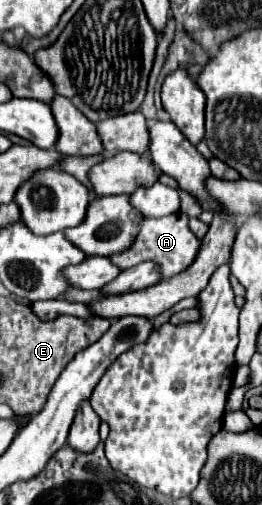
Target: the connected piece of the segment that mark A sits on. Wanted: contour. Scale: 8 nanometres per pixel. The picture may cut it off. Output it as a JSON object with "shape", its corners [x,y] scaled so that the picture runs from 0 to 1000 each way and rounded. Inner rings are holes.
{"shape":[[[672,420],[672,424],[626,428],[626,432],[542,432],[527,467],[511,471],[504,487],[473,499],[427,503],[420,519],[435,527],[450,527],[458,535],[481,535],[481,531],[504,531],[534,519],[588,515],[611,535],[611,554],[634,554],[634,550],[656,550],[656,547],[702,539],[710,531],[725,531],[733,519],[748,515],[756,499],[763,499],[763,471],[748,471],[740,459],[725,455],[718,424]]]}

